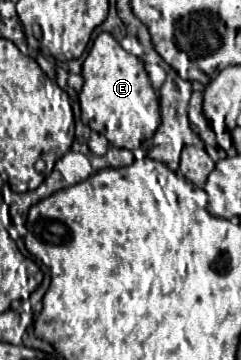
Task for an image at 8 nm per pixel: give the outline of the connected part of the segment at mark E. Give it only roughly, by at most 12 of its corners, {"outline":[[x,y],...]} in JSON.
{"outline":[[107,32],[83,62],[81,120],[135,150],[159,122],[143,62]]}

